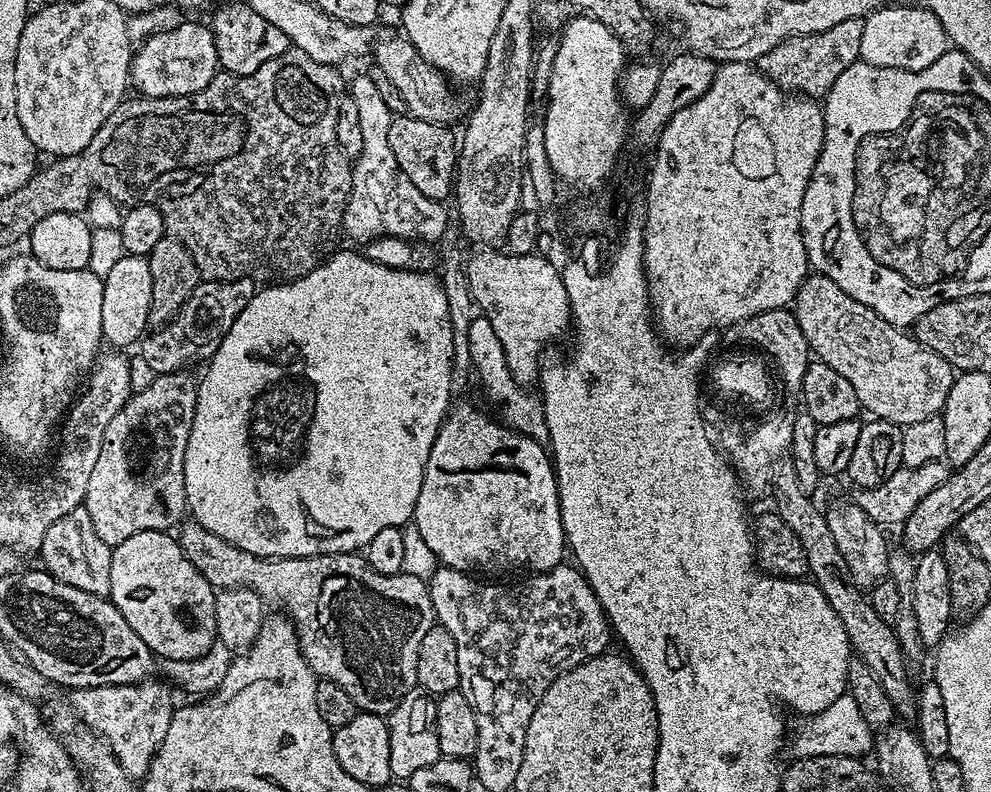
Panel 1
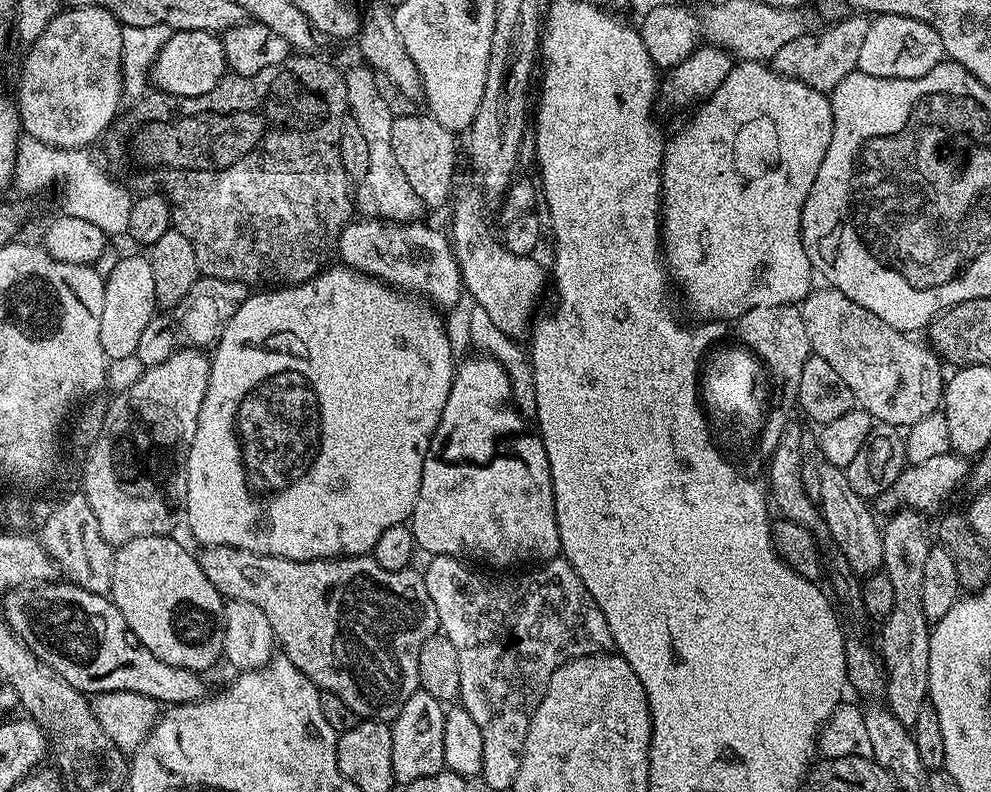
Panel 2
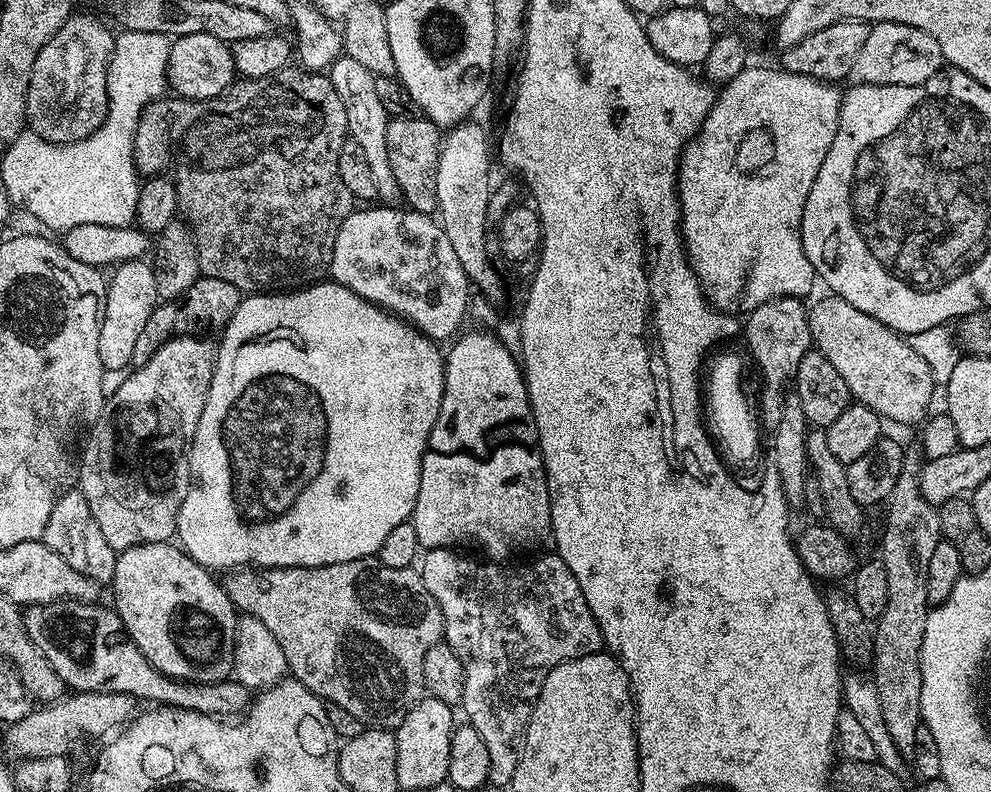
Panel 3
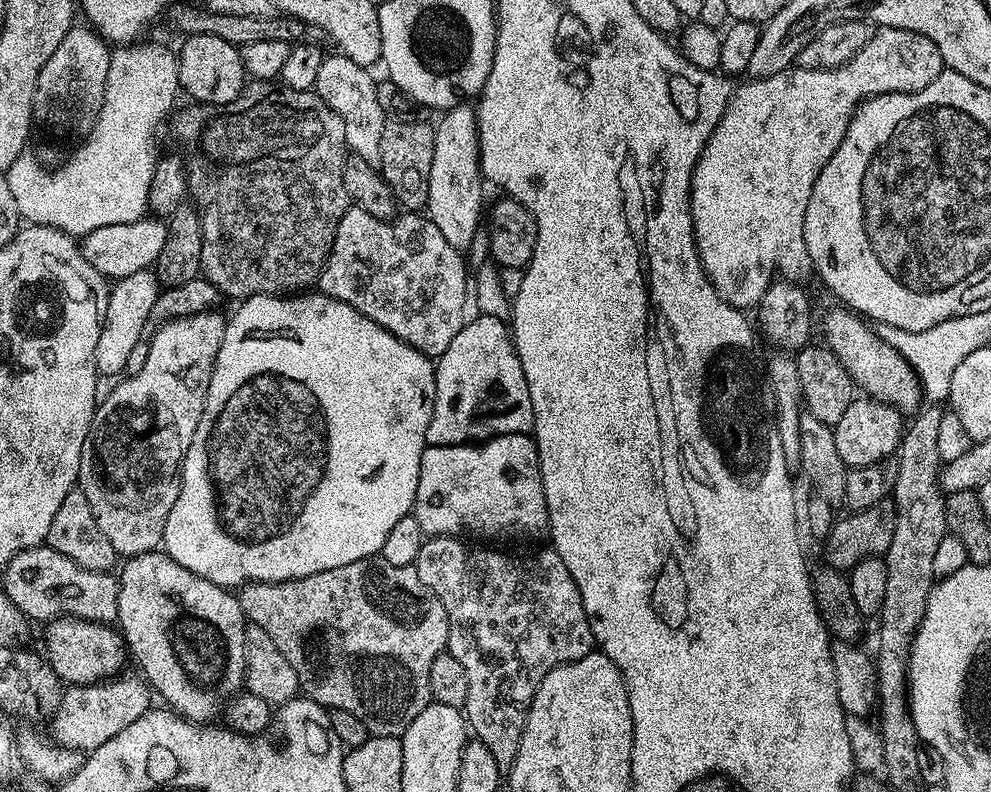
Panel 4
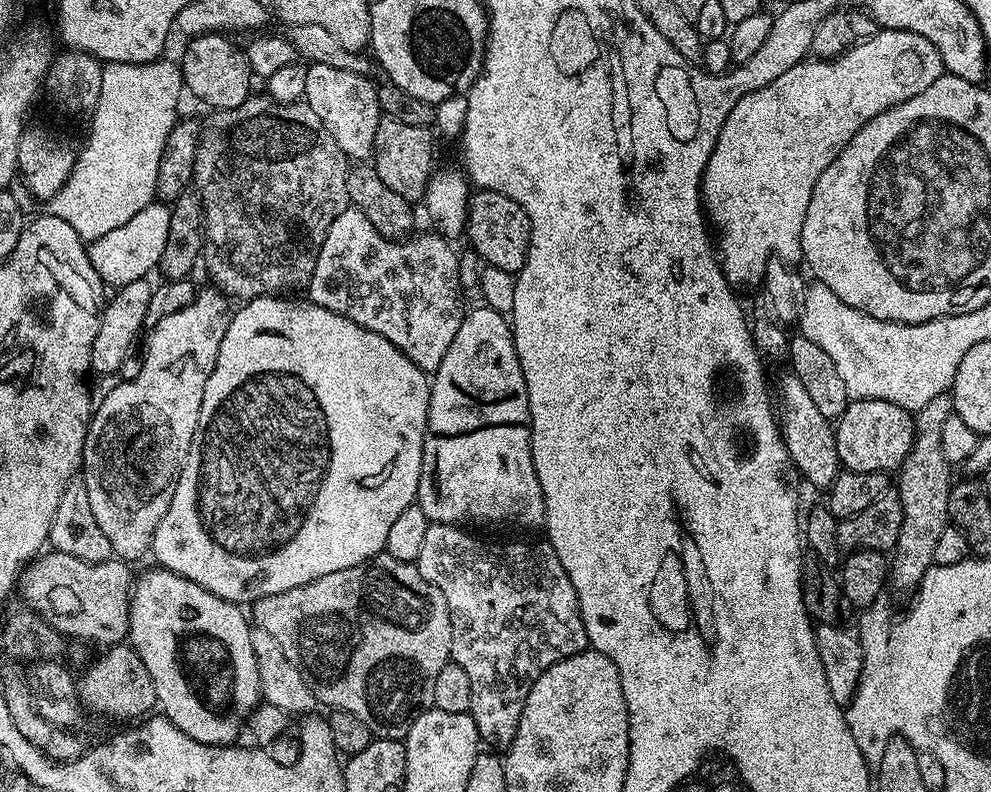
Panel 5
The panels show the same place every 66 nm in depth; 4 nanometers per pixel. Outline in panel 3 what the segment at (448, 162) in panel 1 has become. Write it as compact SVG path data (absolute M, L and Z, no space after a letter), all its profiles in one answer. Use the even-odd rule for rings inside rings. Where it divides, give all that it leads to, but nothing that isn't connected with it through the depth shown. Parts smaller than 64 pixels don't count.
M405 114L389 119L386 126L386 154L390 170L400 188L400 196L409 209L415 212L435 213L438 206L436 171L440 153L441 129L423 115Z

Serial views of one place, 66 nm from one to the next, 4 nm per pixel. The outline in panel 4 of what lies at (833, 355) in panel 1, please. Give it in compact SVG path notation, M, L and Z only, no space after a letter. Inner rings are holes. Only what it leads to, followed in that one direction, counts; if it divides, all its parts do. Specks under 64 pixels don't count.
M851 310L832 312L824 320L823 343L842 362L842 366L850 374L853 385L860 388L865 397L880 400L884 404L904 414L912 414L921 407L922 389L916 371L902 358L894 346L890 346L880 337L879 331L867 328L869 325L857 313Z

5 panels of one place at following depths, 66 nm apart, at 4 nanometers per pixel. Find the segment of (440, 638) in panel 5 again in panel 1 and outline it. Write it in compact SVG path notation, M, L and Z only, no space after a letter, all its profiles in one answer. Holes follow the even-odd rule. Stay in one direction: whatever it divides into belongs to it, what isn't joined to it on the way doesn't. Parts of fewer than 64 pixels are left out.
M191 518L185 519L179 525L178 539L182 554L186 554L186 558L196 567L198 574L202 574L202 578L206 578L206 582L210 582L213 588L217 590L221 588L249 588L264 599L265 605L272 607L273 604L276 607L273 609L279 610L283 615L287 616L296 625L296 637L300 640L300 649L313 672L316 673L319 679L329 680L338 686L342 686L342 690L346 690L346 694L350 694L350 698L354 698L359 711L373 712L387 718L391 716L392 711L398 706L398 702L402 702L402 698L406 698L406 694L410 694L410 690L417 687L418 646L422 646L422 637L425 636L426 630L430 630L433 624L437 623L436 611L428 593L428 584L425 581L414 578L404 571L398 574L378 574L378 570L374 570L368 565L363 555L354 552L322 554L321 556L297 556L295 558L255 556L230 542L226 542L226 538L218 538L218 534L210 534L210 530L206 530L206 526L202 526L198 521Z

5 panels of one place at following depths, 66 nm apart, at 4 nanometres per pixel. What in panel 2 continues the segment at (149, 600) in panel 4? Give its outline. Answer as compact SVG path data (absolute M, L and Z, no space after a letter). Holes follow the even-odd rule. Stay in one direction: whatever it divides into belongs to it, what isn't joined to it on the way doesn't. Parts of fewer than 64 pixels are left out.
M171 535L147 536L146 538L134 538L130 542L119 545L115 549L114 582L112 583L110 599L113 604L118 606L122 618L126 618L126 626L130 626L130 630L134 630L138 642L142 646L146 646L146 650L150 650L150 654L154 654L154 658L158 658L175 668L185 668L191 672L204 674L207 673L207 668L214 667L218 662L221 663L224 655L224 605L226 601L218 590L214 590L214 585L210 582L210 578L206 578L206 574L202 574L202 566L199 559L193 553L191 556L178 541L172 539L176 538L173 538Z

